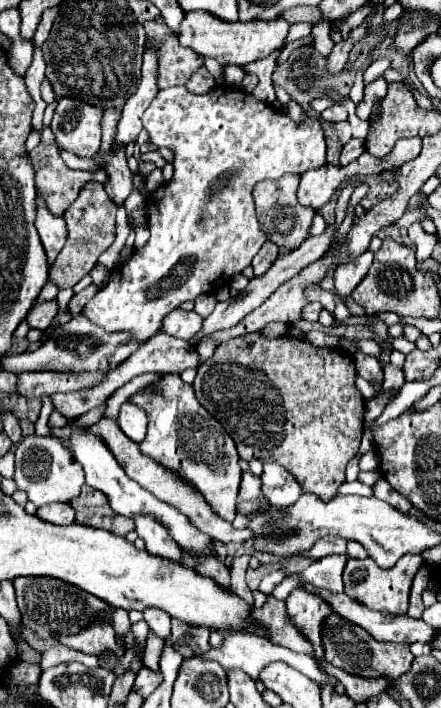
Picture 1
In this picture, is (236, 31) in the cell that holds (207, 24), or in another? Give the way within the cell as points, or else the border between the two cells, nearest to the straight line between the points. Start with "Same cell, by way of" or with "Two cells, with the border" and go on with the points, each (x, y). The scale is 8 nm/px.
Same cell, by way of (221, 28)

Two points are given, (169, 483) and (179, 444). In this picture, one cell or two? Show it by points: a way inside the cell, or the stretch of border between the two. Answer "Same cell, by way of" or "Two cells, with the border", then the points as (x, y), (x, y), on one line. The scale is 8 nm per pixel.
Two cells, with the border (139, 443), (142, 454), (154, 459), (158, 464), (162, 464), (170, 472), (179, 475), (179, 477), (189, 482), (195, 489), (198, 489), (215, 513)

